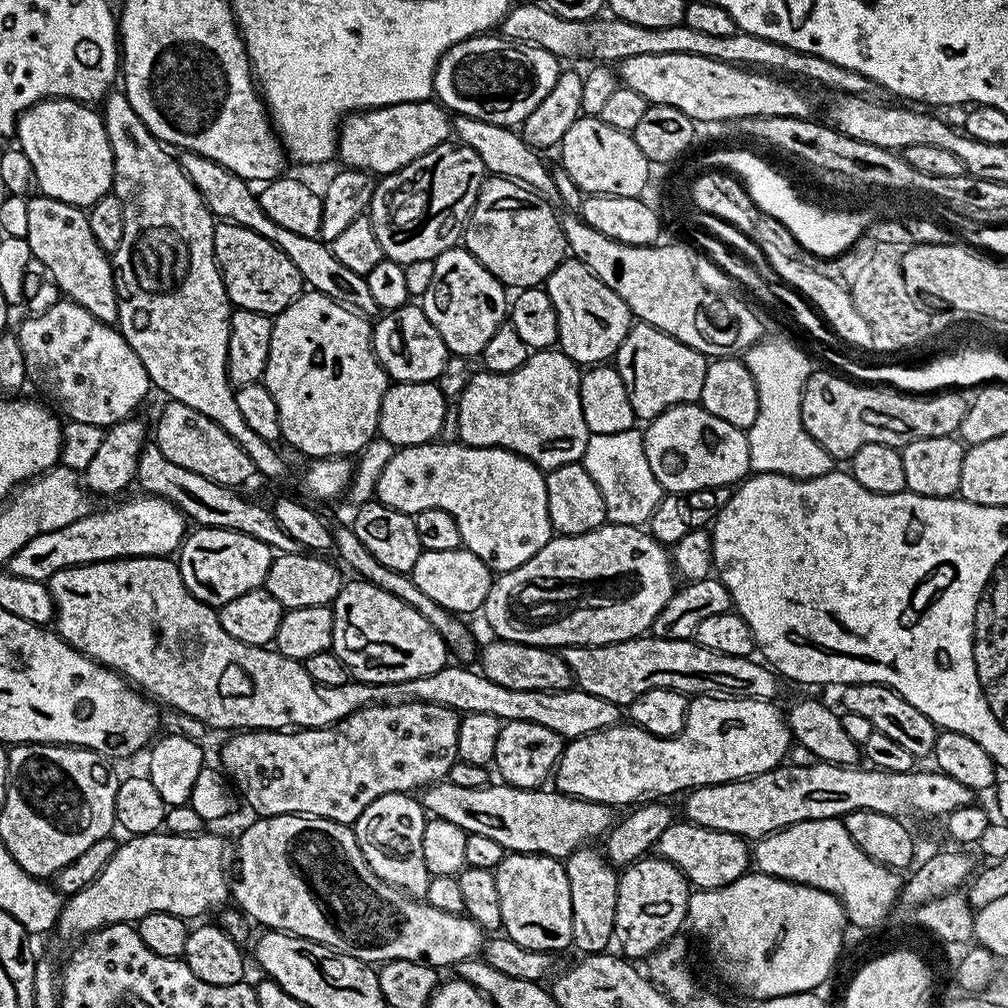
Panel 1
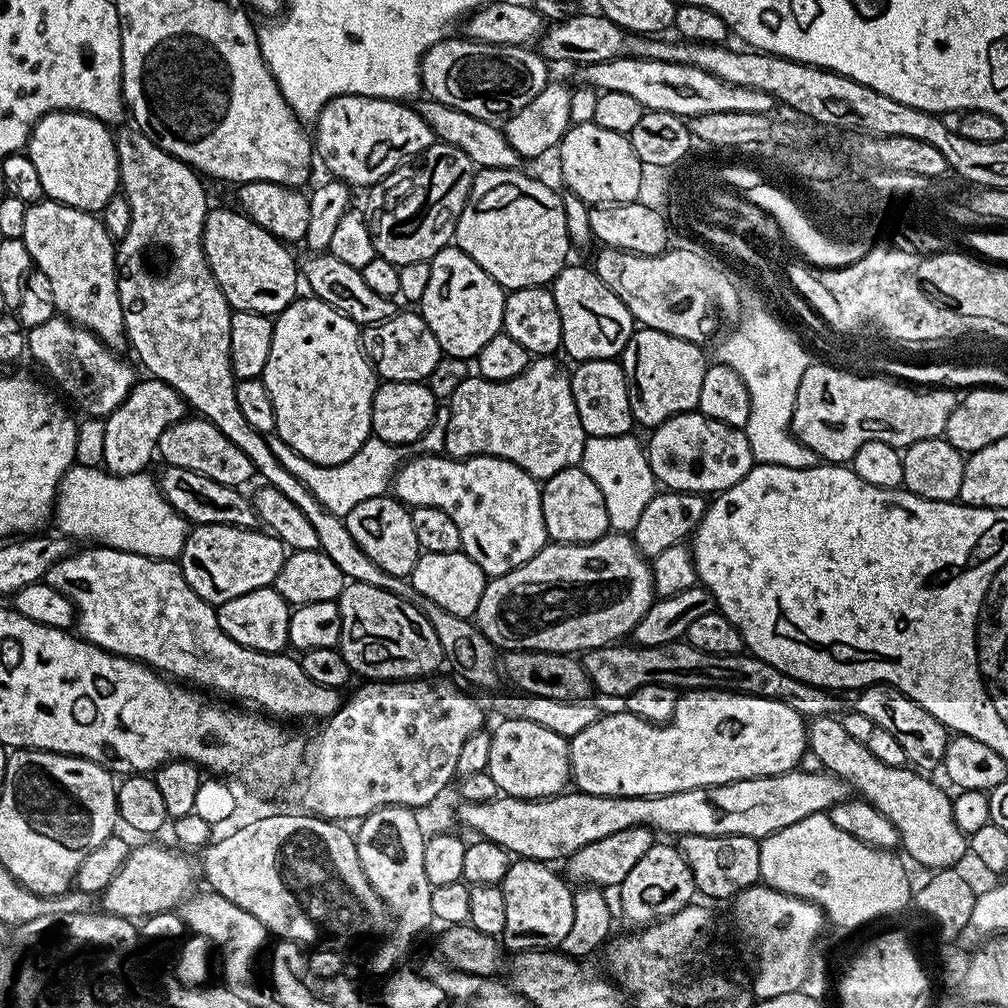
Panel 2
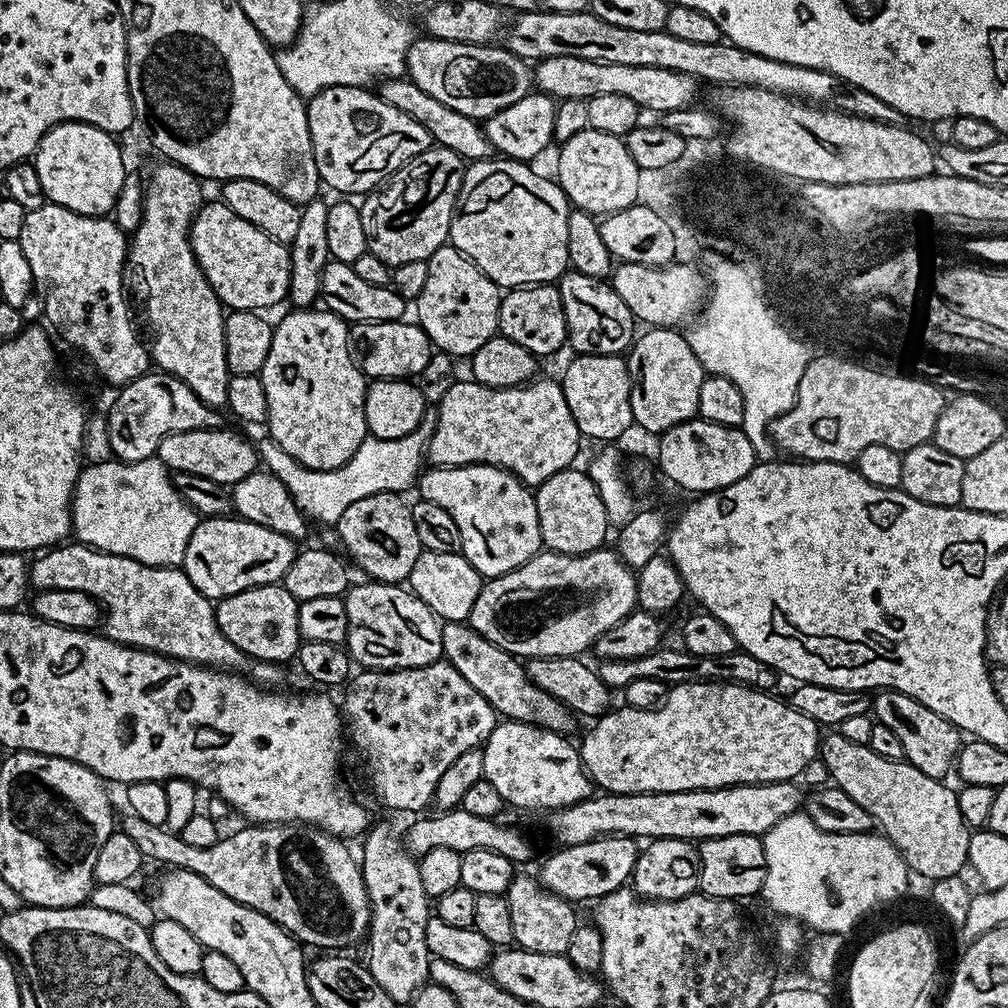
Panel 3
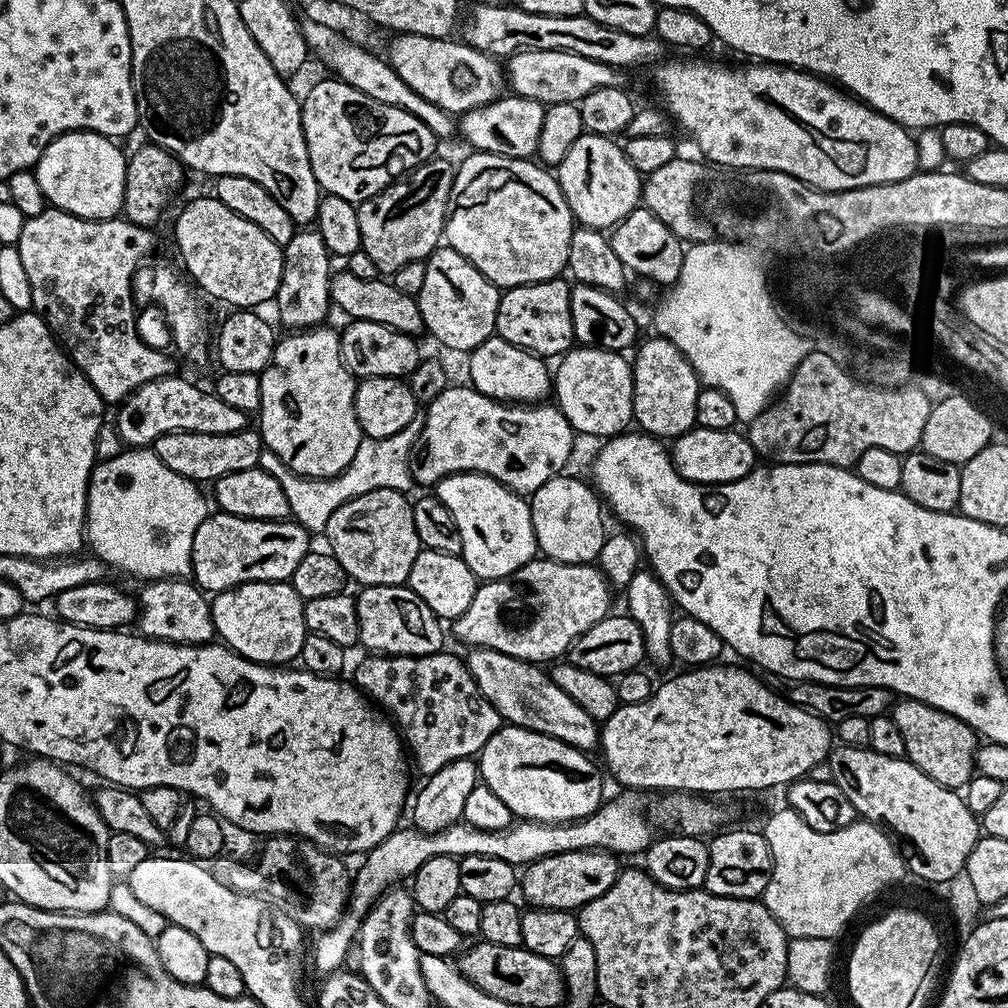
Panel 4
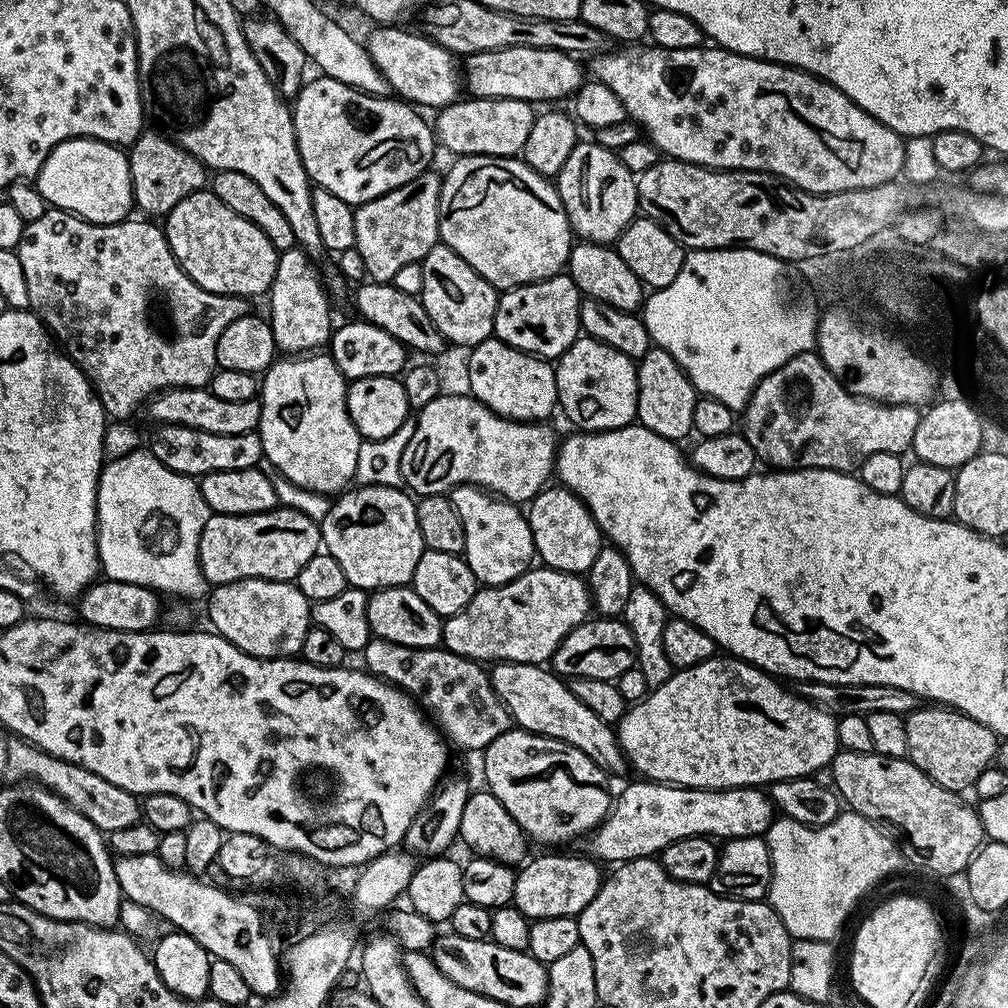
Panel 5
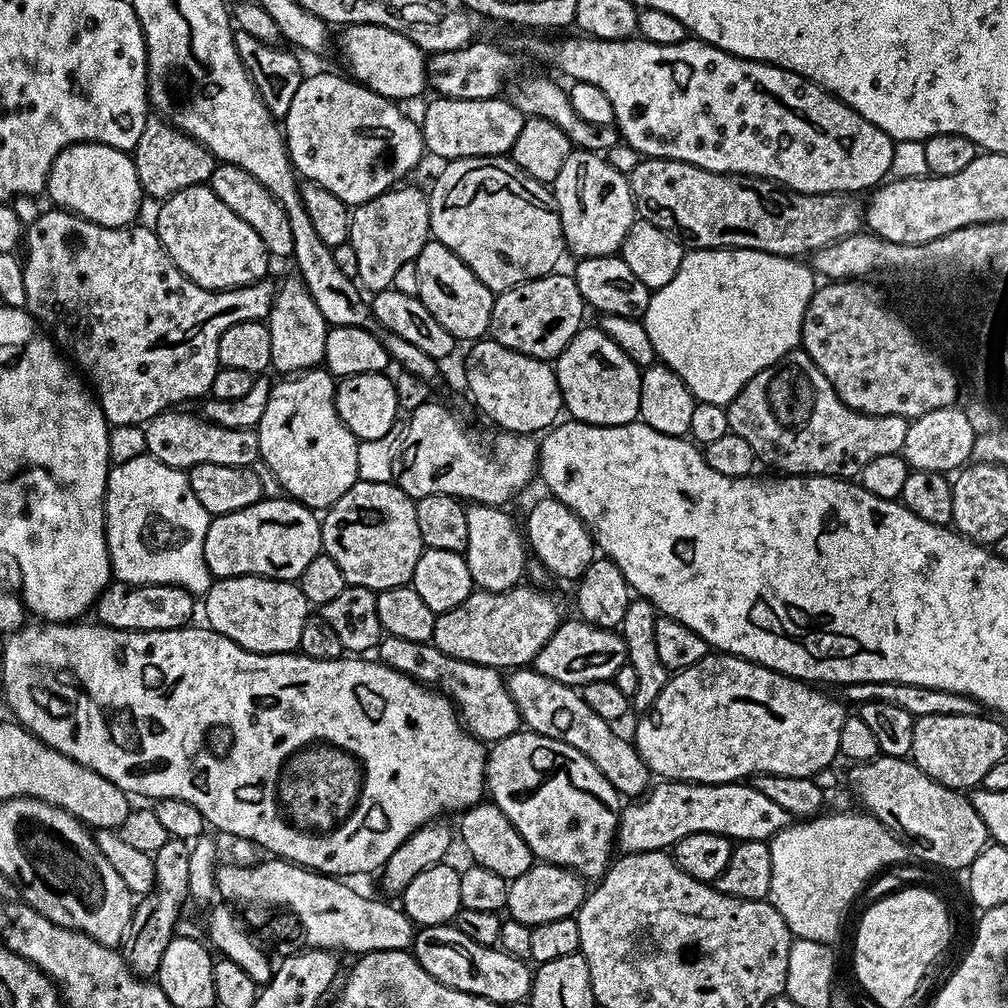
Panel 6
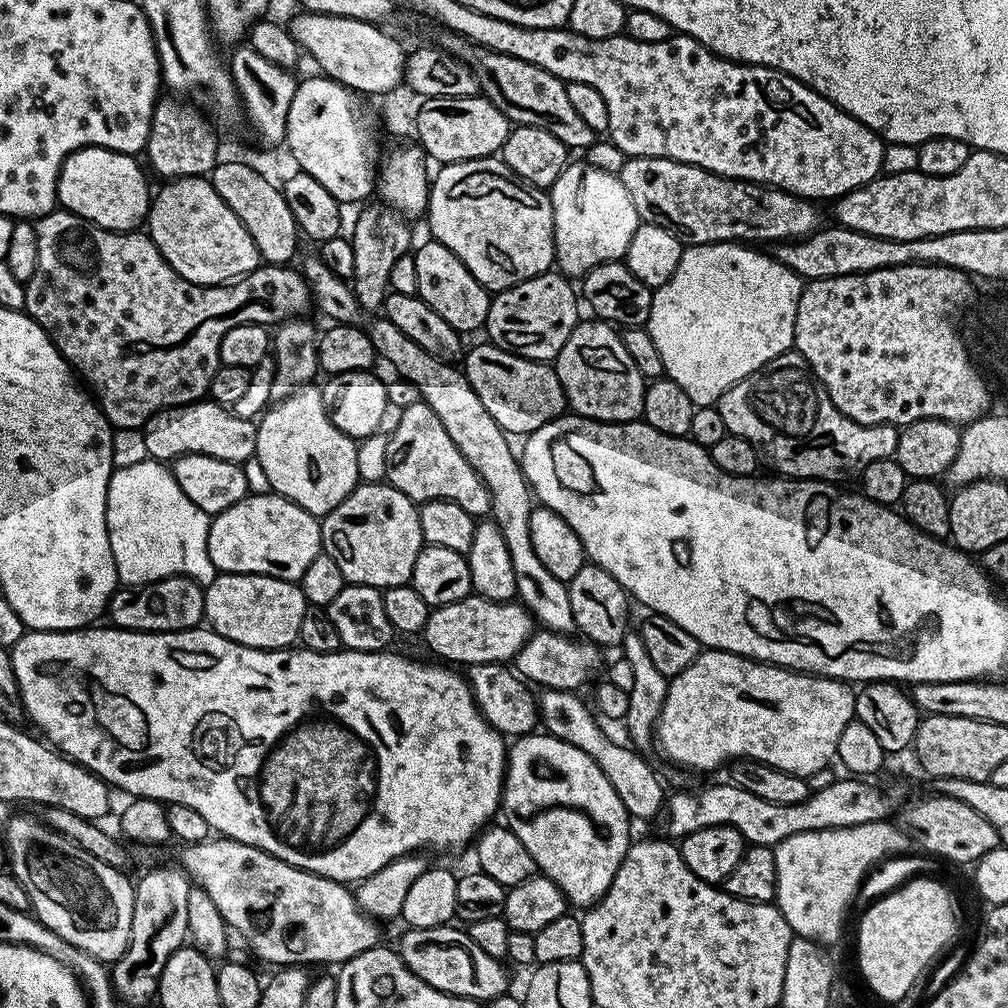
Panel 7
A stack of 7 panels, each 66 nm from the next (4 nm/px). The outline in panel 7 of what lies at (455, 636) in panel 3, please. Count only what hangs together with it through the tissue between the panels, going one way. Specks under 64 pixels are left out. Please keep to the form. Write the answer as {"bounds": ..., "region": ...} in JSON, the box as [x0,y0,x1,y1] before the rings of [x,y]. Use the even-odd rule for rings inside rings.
{"bounds":[538,689,666,821],"region":[[[543,689],[538,696],[538,720],[543,731],[578,746],[578,750],[587,754],[600,767],[602,774],[606,774],[610,786],[614,786],[614,794],[622,798],[622,806],[633,821],[652,820],[659,812],[661,815],[666,808],[666,791],[664,792],[659,774],[648,765],[647,758],[635,747],[623,748],[622,745],[615,744],[600,729],[601,721],[594,715],[593,709],[589,705],[588,709],[578,696],[575,691]]]}

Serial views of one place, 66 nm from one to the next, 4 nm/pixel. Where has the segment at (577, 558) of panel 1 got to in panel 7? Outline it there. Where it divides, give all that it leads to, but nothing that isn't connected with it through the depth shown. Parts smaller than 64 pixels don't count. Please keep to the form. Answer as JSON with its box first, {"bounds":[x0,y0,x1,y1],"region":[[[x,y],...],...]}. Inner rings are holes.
{"bounds":[422,595,534,666],"region":[[[470,595],[466,598],[462,598],[458,602],[450,602],[449,604],[441,604],[439,606],[433,607],[428,613],[426,618],[426,626],[424,627],[422,633],[422,639],[428,643],[428,648],[436,656],[441,656],[441,661],[447,662],[452,666],[460,666],[456,664],[461,664],[461,666],[467,666],[469,664],[504,664],[505,662],[511,661],[513,658],[519,654],[519,651],[522,650],[524,644],[528,639],[532,637],[534,633],[534,621],[532,615],[528,613],[527,608],[519,602],[505,602],[503,600],[487,600],[484,596]]]}

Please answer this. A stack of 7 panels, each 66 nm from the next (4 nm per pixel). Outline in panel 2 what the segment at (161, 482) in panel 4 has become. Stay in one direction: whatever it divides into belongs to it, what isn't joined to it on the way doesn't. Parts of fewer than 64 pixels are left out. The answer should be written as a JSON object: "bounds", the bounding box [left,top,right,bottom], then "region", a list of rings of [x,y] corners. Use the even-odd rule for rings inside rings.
{"bounds":[55,463,190,560],"region":[[[73,463],[68,473],[60,479],[60,487],[56,490],[55,531],[68,538],[81,536],[84,542],[92,541],[105,548],[117,548],[123,552],[142,554],[155,560],[176,560],[184,548],[184,540],[189,534],[190,525],[183,516],[175,512],[170,502],[166,502],[166,498],[160,493],[157,477],[148,475],[147,471],[143,471],[138,474],[116,476],[103,467],[87,468]]]}

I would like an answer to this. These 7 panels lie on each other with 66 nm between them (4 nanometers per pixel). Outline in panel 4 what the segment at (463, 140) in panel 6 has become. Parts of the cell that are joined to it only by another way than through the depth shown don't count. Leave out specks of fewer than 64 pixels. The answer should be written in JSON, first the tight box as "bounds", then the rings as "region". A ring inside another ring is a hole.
{"bounds":[458,94,545,160],"region":[[[505,94],[481,108],[472,108],[458,120],[458,128],[468,139],[469,149],[511,156],[513,160],[527,160],[536,156],[538,138],[542,135],[545,105],[525,96]]]}

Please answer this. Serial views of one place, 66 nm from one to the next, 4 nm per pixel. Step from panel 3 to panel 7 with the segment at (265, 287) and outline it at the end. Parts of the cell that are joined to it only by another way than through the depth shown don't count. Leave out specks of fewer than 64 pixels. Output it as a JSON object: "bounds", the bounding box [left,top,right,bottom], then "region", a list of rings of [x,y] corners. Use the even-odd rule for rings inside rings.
{"bounds":[146,176,261,284],"region":[[[203,176],[167,181],[160,193],[151,197],[146,221],[146,235],[182,278],[192,284],[222,284],[239,280],[261,267],[258,246],[238,222],[238,214],[218,198],[211,179]]]}

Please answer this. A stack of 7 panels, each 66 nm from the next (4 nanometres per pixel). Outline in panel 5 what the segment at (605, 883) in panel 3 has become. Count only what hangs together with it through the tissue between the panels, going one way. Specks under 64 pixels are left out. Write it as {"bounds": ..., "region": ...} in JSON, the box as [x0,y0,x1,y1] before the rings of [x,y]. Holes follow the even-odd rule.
{"bounds":[514,855,602,922],"region":[[[587,855],[534,856],[516,872],[514,907],[529,922],[542,918],[579,917],[580,911],[594,902],[594,894],[598,894],[602,883],[601,865]]]}

